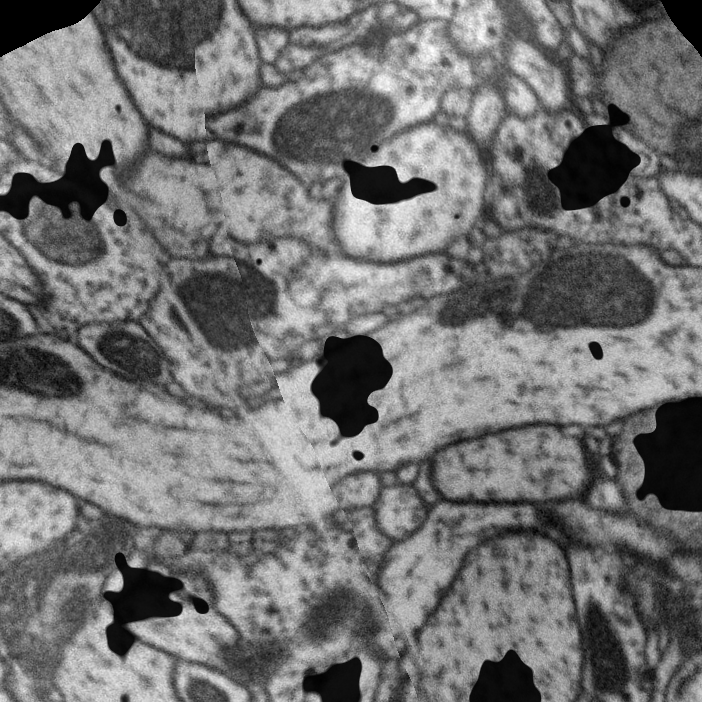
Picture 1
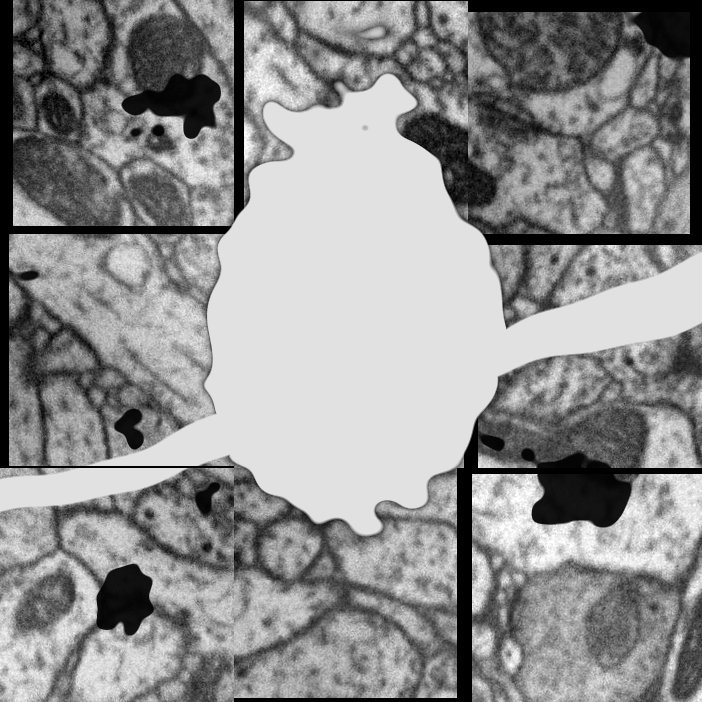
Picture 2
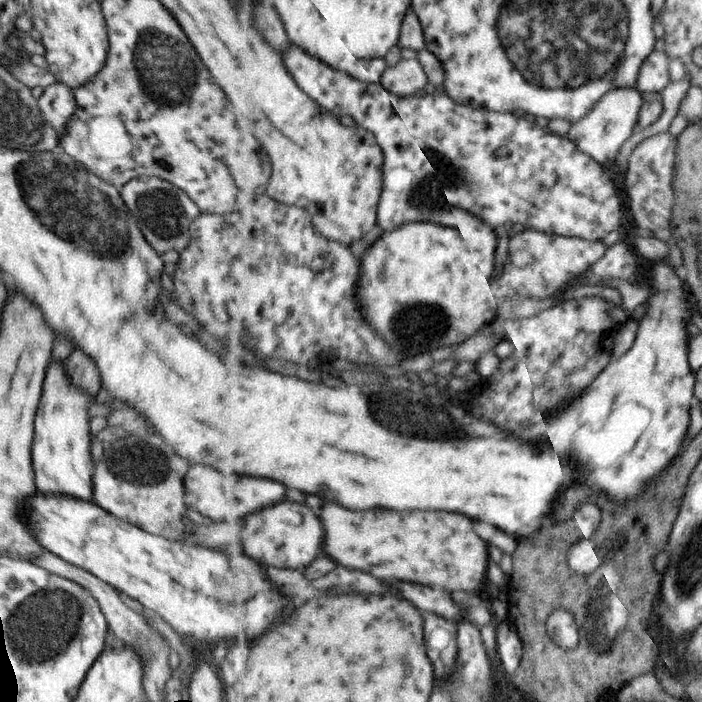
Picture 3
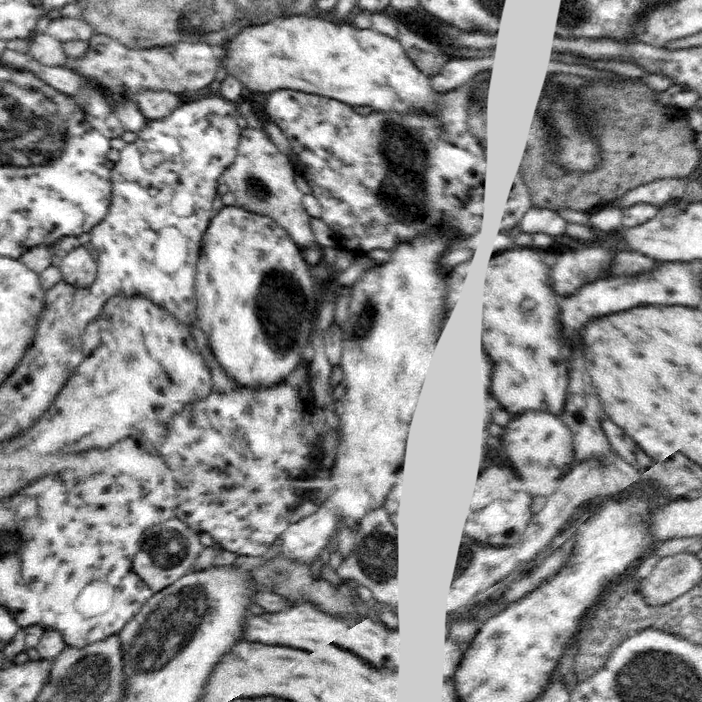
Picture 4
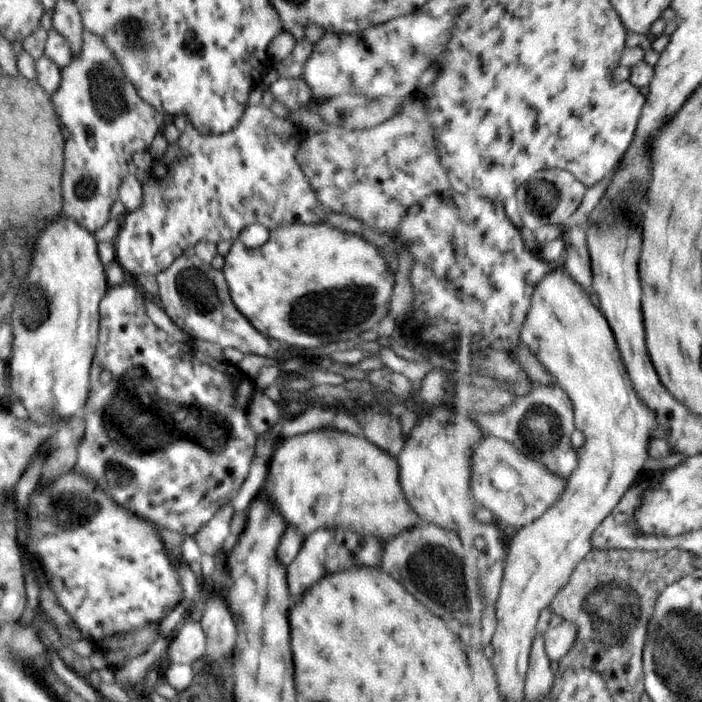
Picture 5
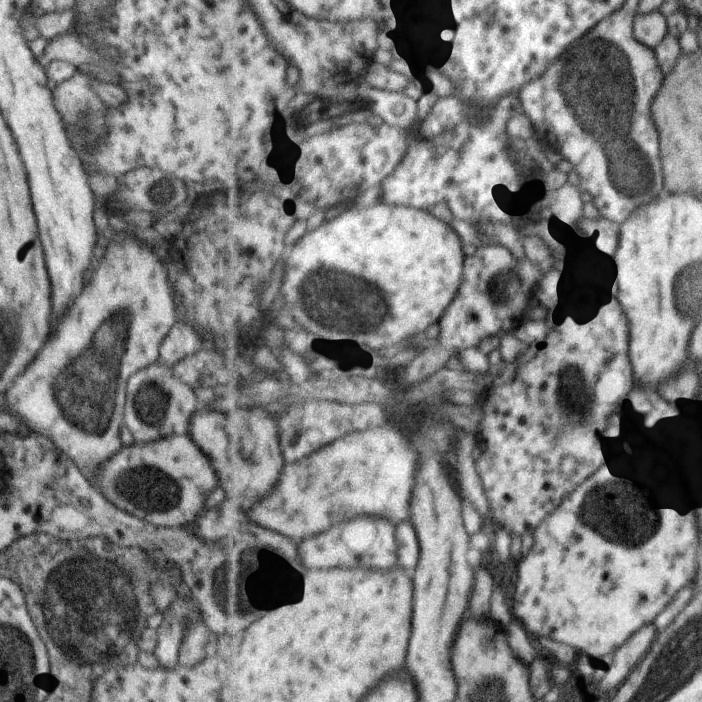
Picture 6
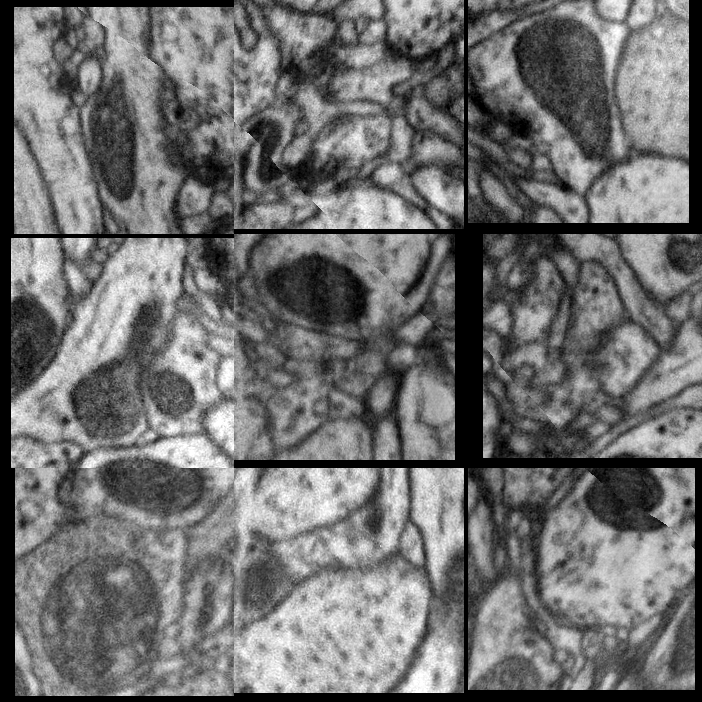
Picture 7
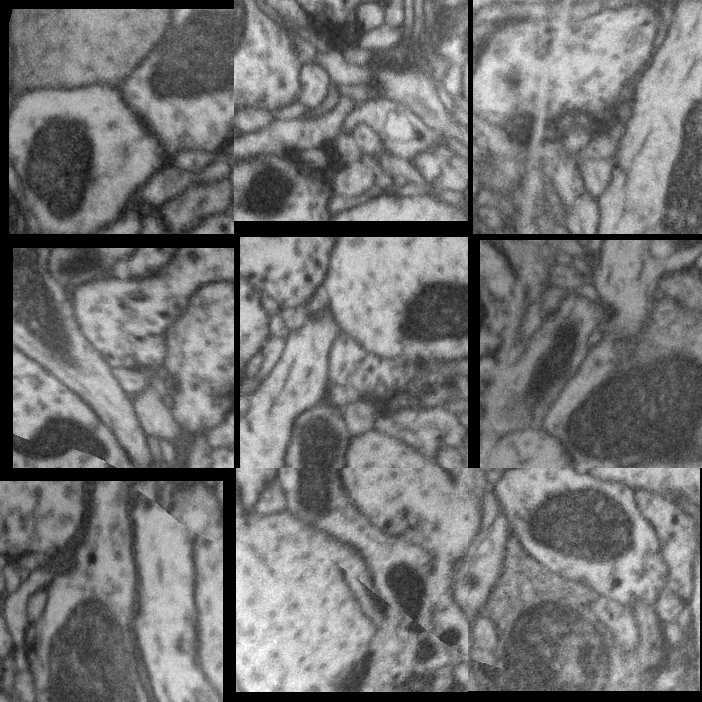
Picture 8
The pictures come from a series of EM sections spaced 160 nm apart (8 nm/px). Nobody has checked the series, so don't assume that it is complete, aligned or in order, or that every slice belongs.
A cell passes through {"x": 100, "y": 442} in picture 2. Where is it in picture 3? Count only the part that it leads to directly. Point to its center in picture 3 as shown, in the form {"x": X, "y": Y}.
{"x": 62, "y": 464}

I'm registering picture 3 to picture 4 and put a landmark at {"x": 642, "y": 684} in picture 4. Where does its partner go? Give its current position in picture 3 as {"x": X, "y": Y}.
{"x": 42, "y": 624}

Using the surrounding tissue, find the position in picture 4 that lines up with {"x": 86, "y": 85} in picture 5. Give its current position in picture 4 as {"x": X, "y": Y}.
{"x": 67, "y": 78}

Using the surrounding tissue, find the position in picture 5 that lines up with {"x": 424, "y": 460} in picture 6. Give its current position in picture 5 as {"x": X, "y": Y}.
{"x": 287, "y": 447}

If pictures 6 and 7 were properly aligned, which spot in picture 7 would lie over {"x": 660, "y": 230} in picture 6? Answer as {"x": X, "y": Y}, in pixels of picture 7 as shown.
{"x": 633, "y": 214}

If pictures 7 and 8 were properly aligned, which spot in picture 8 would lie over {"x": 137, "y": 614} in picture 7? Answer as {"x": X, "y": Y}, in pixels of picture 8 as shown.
{"x": 533, "y": 640}

